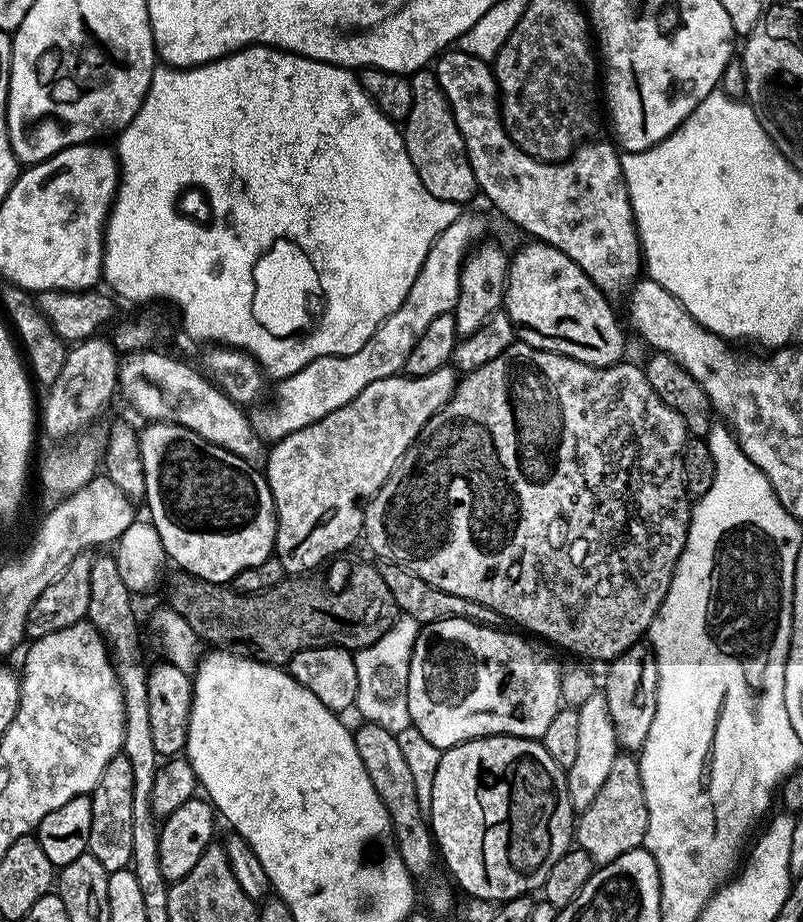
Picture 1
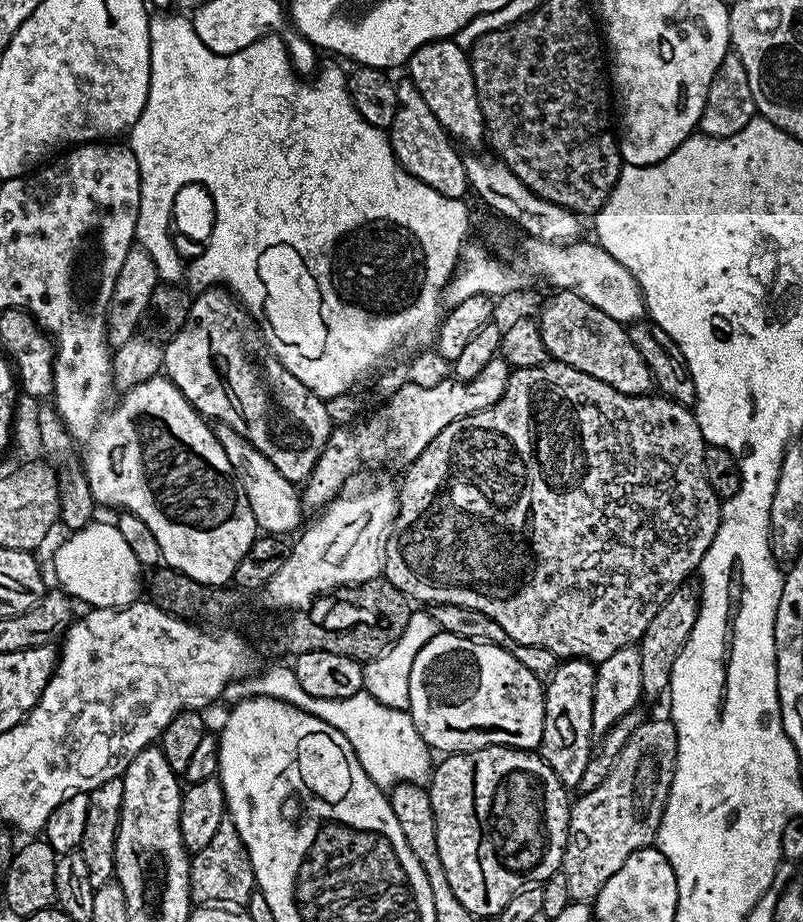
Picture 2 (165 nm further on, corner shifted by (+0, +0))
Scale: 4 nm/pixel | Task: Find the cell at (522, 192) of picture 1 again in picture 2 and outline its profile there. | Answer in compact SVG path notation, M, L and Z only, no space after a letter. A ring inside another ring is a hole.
M455 39L435 40L414 50L414 54L408 59L406 71L407 79L418 86L418 94L426 98L426 106L434 110L434 118L438 118L438 122L453 141L459 142L468 150L479 149L480 140L482 144L486 133L468 52L459 48Z

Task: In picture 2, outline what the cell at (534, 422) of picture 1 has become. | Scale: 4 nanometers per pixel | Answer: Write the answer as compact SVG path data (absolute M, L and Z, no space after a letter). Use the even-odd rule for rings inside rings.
M549 362L542 366L517 368L509 375L506 390L494 406L450 422L450 426L446 426L446 430L442 430L442 434L438 434L438 438L434 438L430 442L430 446L426 446L426 450L422 450L422 454L418 454L418 458L407 465L408 473L405 474L404 481L399 481L398 484L400 505L396 511L396 520L392 523L392 533L384 541L383 579L391 582L400 593L408 597L409 601L421 600L424 603L421 605L424 606L449 604L450 606L466 606L470 610L478 610L482 614L486 614L486 618L494 618L494 622L498 622L498 626L502 626L502 630L506 630L506 634L510 634L510 638L514 638L514 642L518 642L522 646L546 646L546 650L550 650L558 658L579 658L581 661L591 662L593 665L599 666L606 658L610 658L610 654L639 642L642 634L646 634L646 626L650 626L654 614L658 614L658 610L662 610L662 602L666 602L666 598L670 598L670 594L674 594L674 590L689 579L688 575L691 572L693 575L699 569L706 550L714 542L714 534L718 532L720 525L722 500L716 495L706 478L706 470L704 469L705 447L706 441L696 421L695 411L691 407L680 404L677 400L669 400L663 394L649 394L647 396L622 394L618 390L614 390L614 386L606 386L606 382L602 382L590 374L582 374L582 370L574 370L574 366L569 364Z

